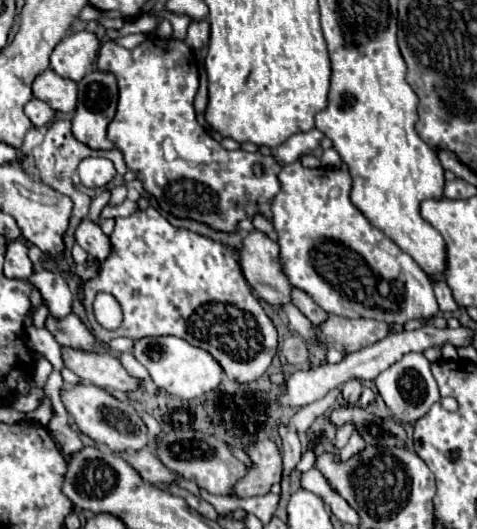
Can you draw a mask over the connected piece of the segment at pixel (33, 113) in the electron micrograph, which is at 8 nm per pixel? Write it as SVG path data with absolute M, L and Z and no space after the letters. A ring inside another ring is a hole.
M33 98L33 100L25 106L25 114L27 114L29 120L33 122L33 126L41 128L41 126L45 126L45 124L49 124L49 122L53 120L53 114L55 114L55 112L53 112L45 102Z

